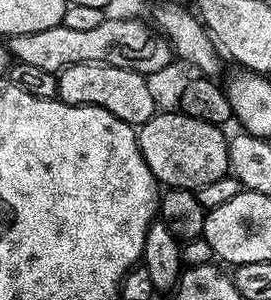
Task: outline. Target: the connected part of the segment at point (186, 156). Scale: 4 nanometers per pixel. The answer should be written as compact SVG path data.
M181 111L173 112L155 112L154 117L137 130L144 163L148 163L154 178L171 189L196 191L204 187L204 183L216 183L216 179L227 176L230 173L227 134L222 134L223 130L217 125L200 123L200 119L192 119Z

